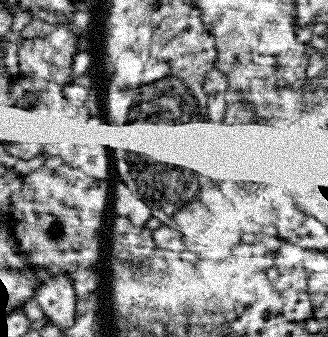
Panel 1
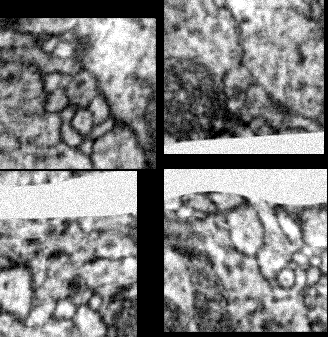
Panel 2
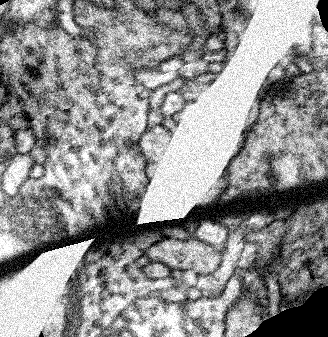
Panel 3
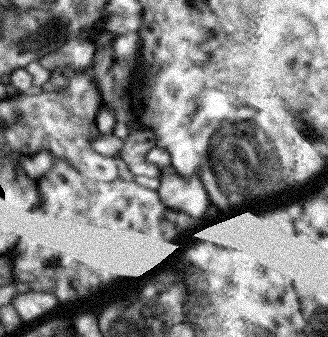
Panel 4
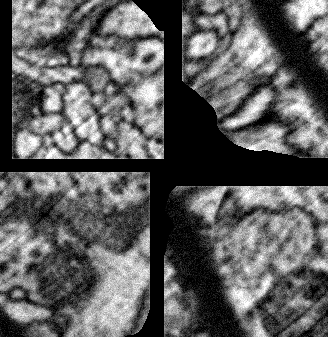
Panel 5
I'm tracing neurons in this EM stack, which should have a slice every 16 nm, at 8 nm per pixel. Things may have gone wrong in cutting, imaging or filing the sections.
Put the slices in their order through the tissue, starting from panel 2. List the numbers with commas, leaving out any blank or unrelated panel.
2, 3, 1, 5, 4

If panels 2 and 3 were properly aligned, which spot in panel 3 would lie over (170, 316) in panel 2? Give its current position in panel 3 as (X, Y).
(48, 226)

